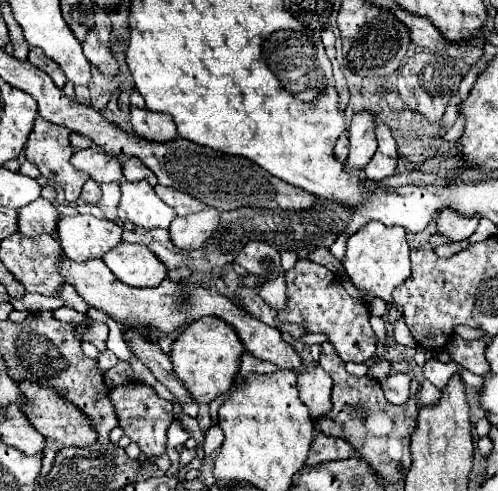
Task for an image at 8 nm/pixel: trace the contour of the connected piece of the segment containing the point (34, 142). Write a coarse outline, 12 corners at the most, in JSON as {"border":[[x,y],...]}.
{"border":[[38,116],[24,154],[74,204],[90,176],[70,164],[68,128]]}

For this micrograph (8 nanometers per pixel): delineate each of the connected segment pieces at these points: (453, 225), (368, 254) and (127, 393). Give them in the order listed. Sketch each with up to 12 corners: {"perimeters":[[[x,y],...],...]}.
{"perimeters":[[[452,208],[440,212],[436,232],[450,242],[470,238],[476,216],[464,220]],[[368,224],[342,258],[352,284],[392,302],[410,276],[404,228]],[[148,384],[112,390],[118,426],[142,454],[166,452],[174,406]]]}

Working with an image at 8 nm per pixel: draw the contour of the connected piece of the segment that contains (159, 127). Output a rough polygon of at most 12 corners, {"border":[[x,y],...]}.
{"border":[[132,108],[136,136],[150,142],[178,138],[168,114]]}

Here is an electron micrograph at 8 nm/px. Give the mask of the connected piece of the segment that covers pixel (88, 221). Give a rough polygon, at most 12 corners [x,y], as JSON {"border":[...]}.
{"border":[[90,214],[60,216],[62,252],[74,262],[120,244],[116,222]]}

